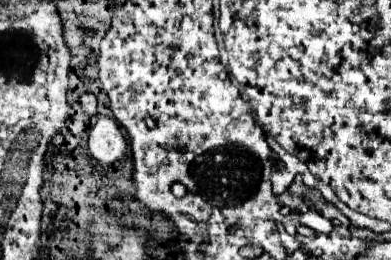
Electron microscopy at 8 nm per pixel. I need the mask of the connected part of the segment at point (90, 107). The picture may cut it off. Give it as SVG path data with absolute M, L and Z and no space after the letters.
M84 93L80 105L82 105L82 111L84 111L86 115L98 115L98 107L96 107L96 97L94 97L94 95Z

